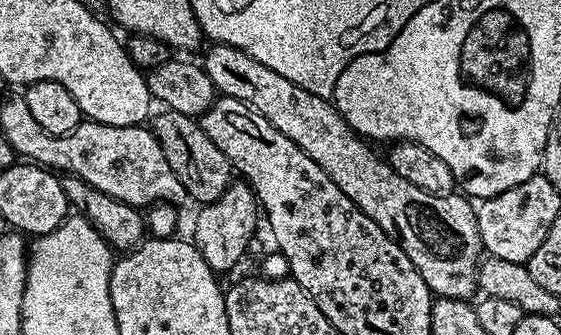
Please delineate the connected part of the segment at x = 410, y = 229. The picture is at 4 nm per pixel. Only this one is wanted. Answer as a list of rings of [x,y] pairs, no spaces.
[[[221,42],[209,47],[208,51],[203,51],[202,65],[217,91],[223,97],[242,100],[247,106],[252,106],[262,116],[266,116],[266,120],[270,120],[270,124],[274,124],[282,136],[290,136],[290,140],[294,140],[294,144],[298,144],[298,148],[302,148],[302,152],[306,152],[306,156],[310,156],[310,160],[314,160],[314,164],[318,164],[318,168],[322,168],[322,172],[326,172],[326,176],[330,176],[330,180],[334,180],[334,184],[338,184],[346,196],[350,196],[352,203],[366,216],[370,216],[370,220],[374,220],[374,224],[378,224],[378,228],[382,228],[388,238],[395,240],[402,252],[406,252],[406,256],[410,256],[410,264],[418,268],[422,280],[426,280],[436,298],[468,300],[473,297],[472,293],[477,293],[482,247],[476,206],[463,193],[435,194],[426,192],[426,188],[418,188],[418,184],[410,184],[406,176],[398,176],[398,172],[394,172],[394,168],[390,168],[390,164],[381,155],[379,158],[371,150],[373,147],[365,139],[351,130],[348,121],[337,112],[329,99],[314,96],[306,92],[306,88],[298,88],[298,84],[286,80],[286,76],[278,76],[274,68],[258,64],[254,56],[246,56],[246,52],[238,48]]]

